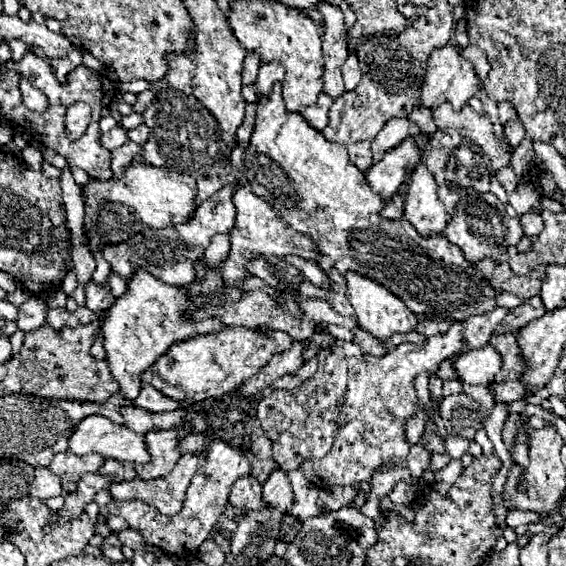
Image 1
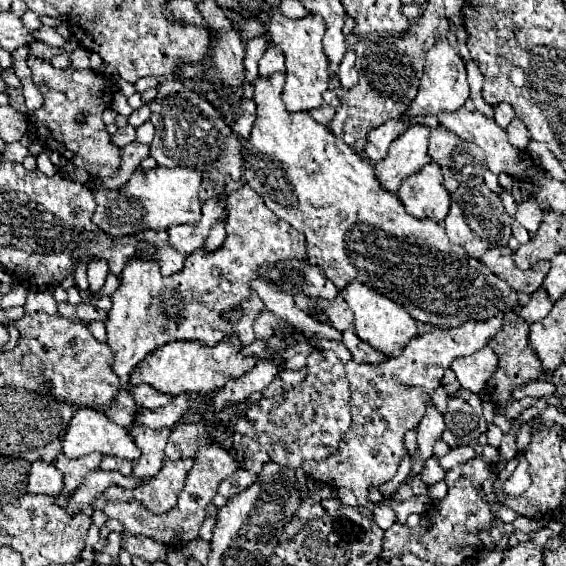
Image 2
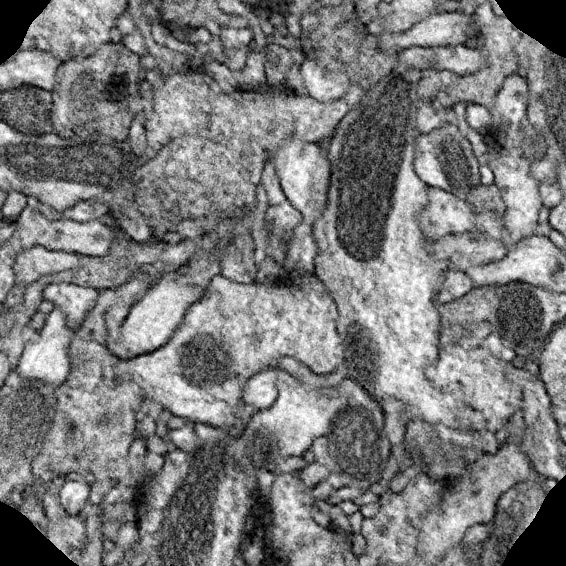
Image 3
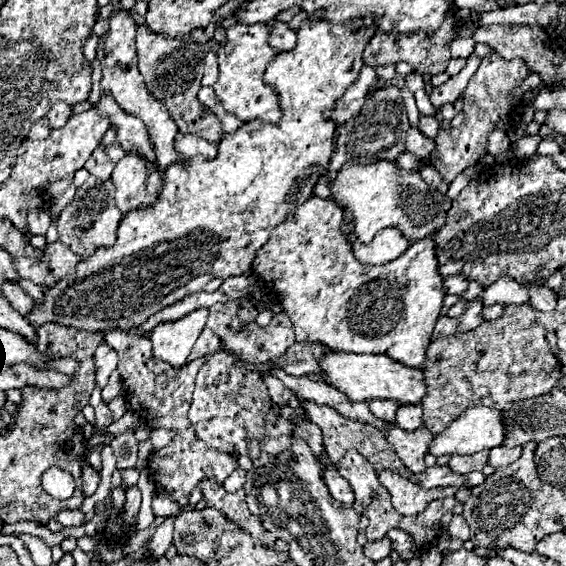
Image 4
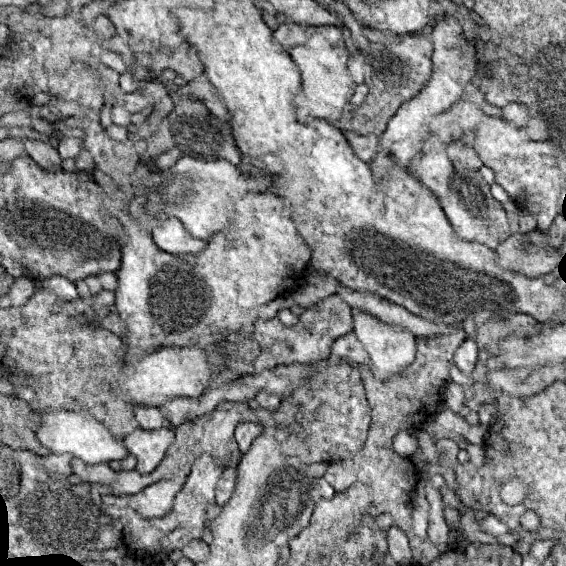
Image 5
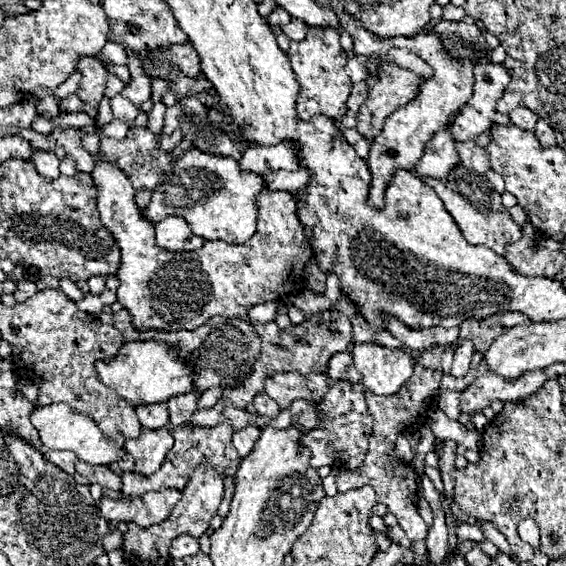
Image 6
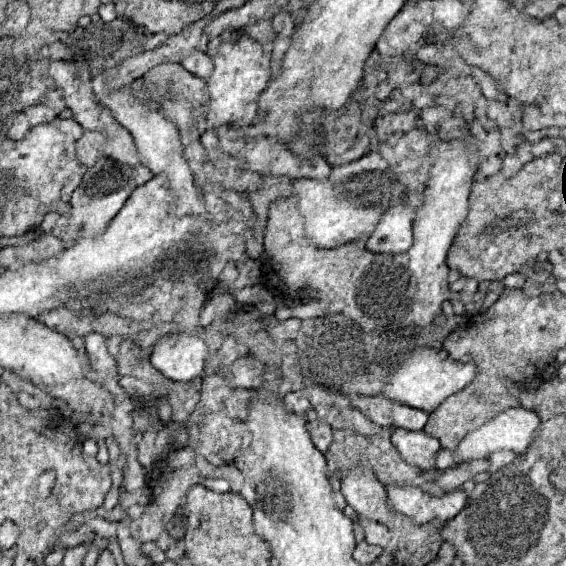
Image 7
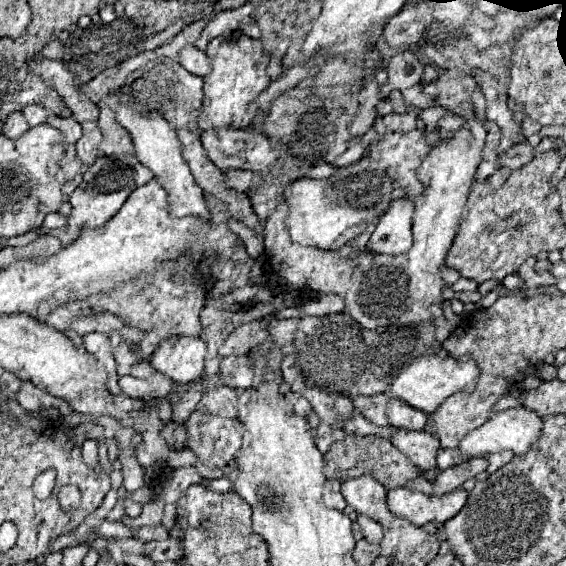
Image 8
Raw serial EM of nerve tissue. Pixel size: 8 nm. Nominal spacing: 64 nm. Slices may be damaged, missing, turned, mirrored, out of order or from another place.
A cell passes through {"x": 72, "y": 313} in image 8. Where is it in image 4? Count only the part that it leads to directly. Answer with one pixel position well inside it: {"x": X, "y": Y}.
{"x": 46, "y": 438}

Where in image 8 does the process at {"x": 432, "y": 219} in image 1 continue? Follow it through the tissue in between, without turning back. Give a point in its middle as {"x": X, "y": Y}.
{"x": 117, "y": 141}

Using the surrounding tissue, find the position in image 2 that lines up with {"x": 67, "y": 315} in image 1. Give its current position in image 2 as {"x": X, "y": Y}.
{"x": 66, "y": 306}

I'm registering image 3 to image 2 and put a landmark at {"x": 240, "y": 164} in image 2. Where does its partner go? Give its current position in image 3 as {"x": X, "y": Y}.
{"x": 357, "y": 385}

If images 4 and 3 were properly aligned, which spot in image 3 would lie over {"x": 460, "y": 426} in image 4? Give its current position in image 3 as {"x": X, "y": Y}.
{"x": 57, "y": 354}

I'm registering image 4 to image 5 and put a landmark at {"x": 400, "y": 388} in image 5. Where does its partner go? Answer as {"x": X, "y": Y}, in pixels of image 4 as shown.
{"x": 163, "y": 383}

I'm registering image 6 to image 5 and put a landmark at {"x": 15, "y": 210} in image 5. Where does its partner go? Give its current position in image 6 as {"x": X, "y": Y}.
{"x": 13, "y": 216}

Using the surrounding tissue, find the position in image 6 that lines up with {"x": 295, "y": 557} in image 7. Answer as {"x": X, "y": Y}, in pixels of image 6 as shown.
{"x": 271, "y": 562}

